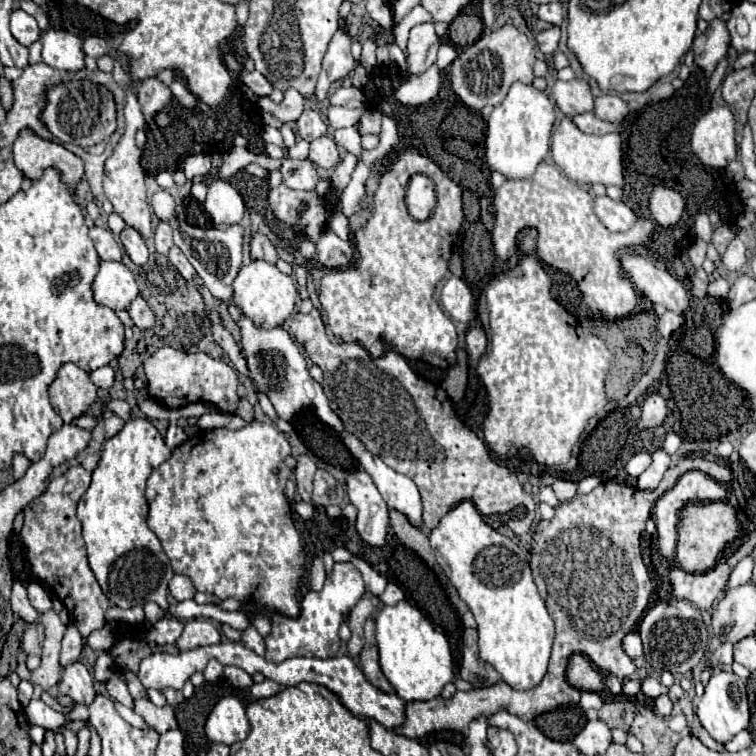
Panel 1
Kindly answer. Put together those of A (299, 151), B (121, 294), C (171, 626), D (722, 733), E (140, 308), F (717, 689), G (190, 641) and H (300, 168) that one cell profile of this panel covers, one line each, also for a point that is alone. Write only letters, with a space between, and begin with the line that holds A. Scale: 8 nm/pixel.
A
B
C
D F
E
G
H

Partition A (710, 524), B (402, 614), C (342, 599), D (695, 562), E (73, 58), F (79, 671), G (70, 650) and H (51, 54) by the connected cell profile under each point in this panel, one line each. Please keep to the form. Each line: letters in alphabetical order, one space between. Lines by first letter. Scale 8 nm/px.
A D
B
C
E H
F
G

